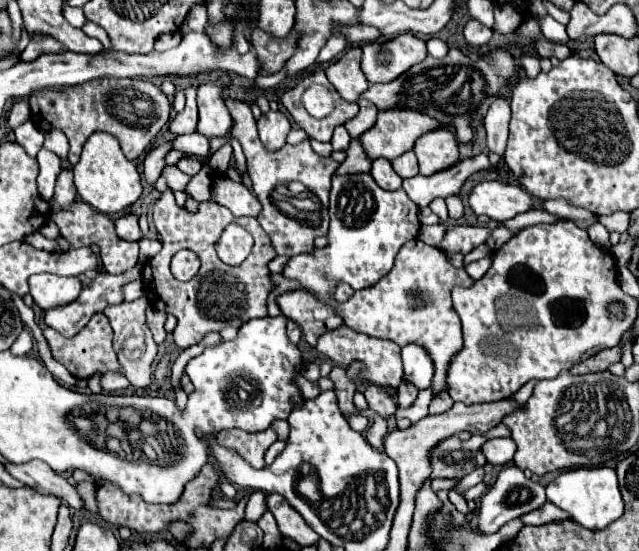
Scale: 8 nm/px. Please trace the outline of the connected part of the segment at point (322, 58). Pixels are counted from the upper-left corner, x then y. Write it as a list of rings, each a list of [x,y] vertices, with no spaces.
[[[329,37],[327,43],[323,45],[319,57],[317,57],[317,63],[329,63],[329,61],[333,61],[339,53],[343,53],[345,49],[347,49],[345,37]]]

